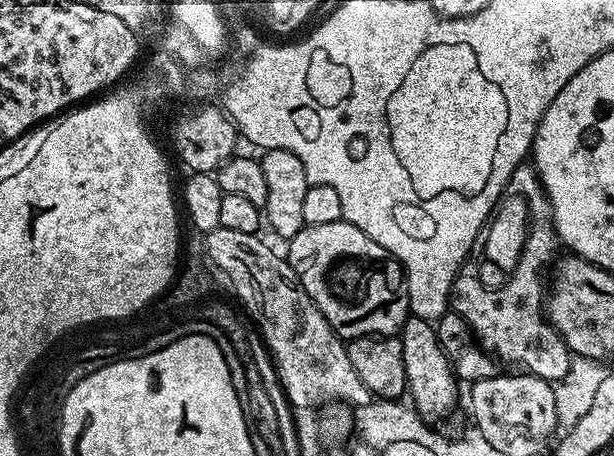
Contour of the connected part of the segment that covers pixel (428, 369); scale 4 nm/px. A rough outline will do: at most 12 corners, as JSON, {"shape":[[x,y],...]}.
{"shape":[[427,319],[399,338],[407,395],[426,421],[457,403],[459,380]]}

